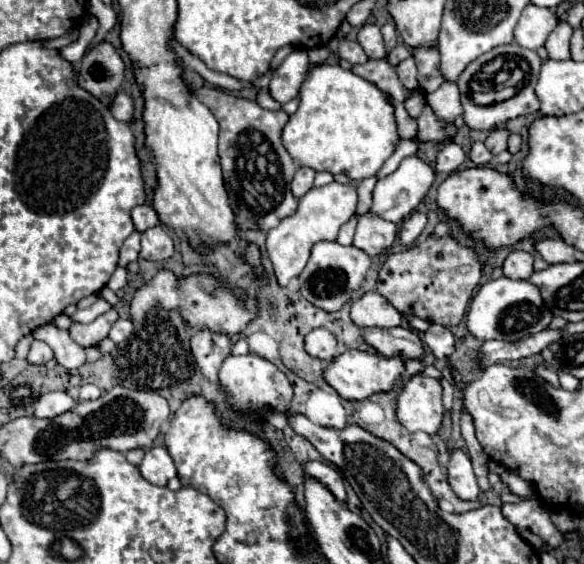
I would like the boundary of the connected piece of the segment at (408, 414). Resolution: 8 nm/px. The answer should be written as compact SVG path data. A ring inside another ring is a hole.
M416 374L408 380L398 396L398 420L410 432L434 436L442 426L442 386L438 380Z

